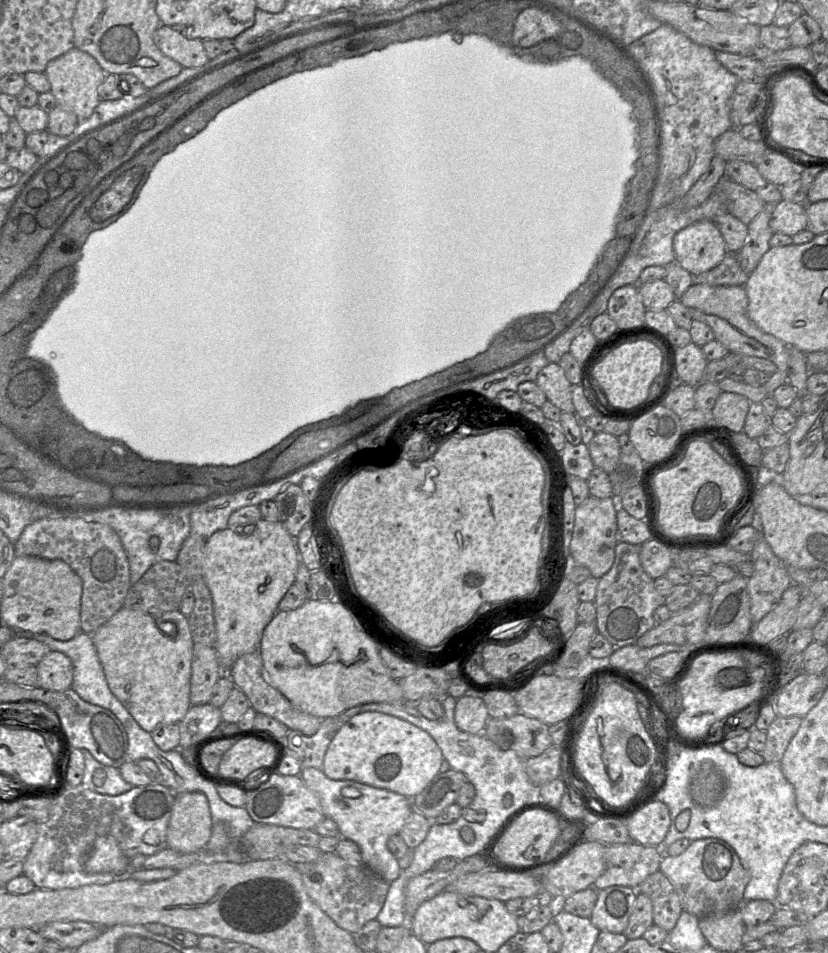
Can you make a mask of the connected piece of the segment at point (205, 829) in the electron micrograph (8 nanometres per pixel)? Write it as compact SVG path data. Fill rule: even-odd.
M203 793L175 794L167 827L167 846L180 853L205 849L212 826L208 799Z

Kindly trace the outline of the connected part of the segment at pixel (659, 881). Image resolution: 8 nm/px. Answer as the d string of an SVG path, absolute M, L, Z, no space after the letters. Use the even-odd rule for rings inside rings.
M658 870L648 876L639 885L637 892L643 893L651 899L653 905L653 923L668 933L672 931L683 911L679 896L672 882L660 870Z

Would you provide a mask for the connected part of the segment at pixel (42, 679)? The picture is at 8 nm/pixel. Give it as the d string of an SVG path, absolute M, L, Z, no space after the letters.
M50 651L36 665L38 687L52 691L64 691L72 686L73 664L62 652Z

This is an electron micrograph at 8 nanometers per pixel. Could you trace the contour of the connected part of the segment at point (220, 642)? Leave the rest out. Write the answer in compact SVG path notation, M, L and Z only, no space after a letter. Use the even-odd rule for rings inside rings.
M260 519L250 536L241 536L227 527L216 531L205 543L203 575L210 590L216 626L215 649L227 673L242 655L259 650L265 627L278 605L295 583L301 561L296 540L280 522Z

